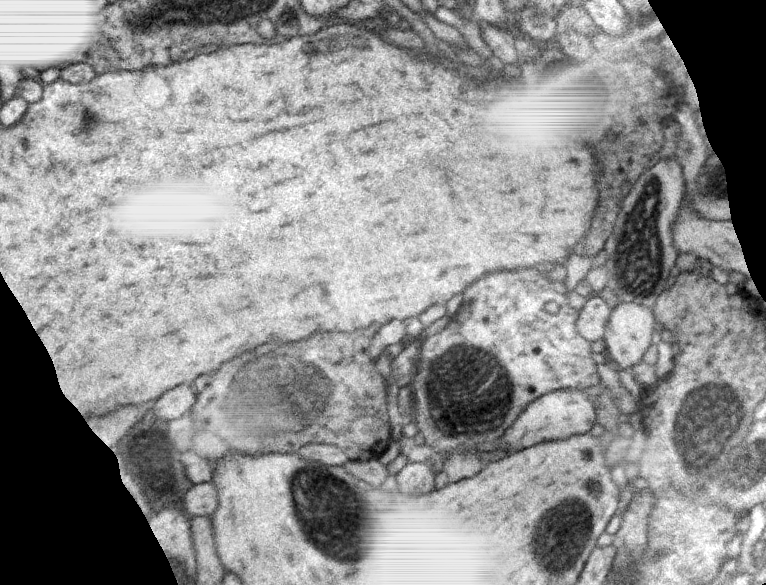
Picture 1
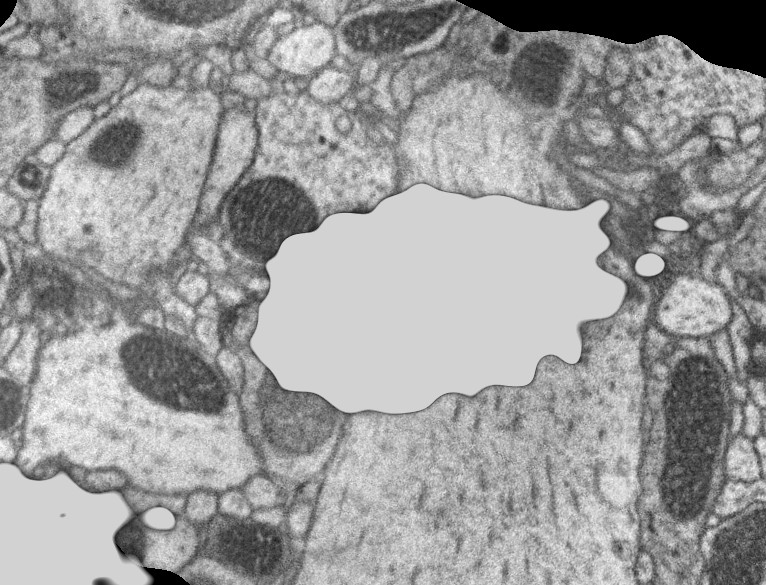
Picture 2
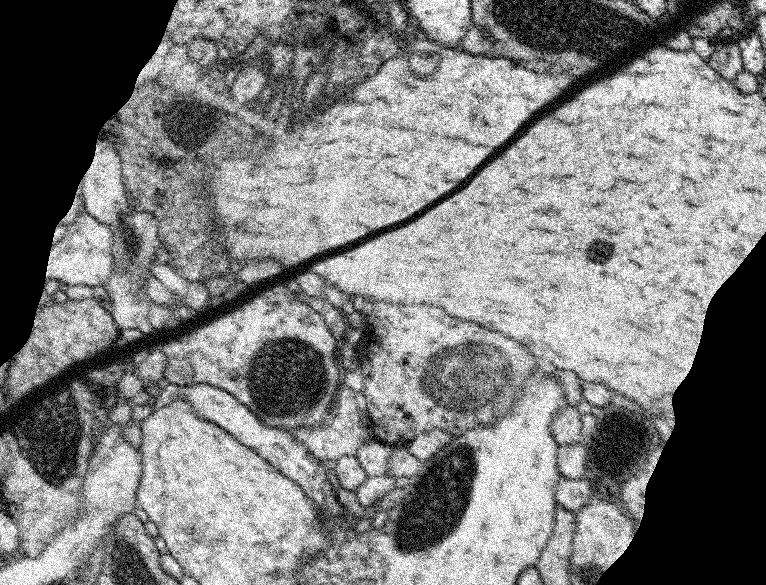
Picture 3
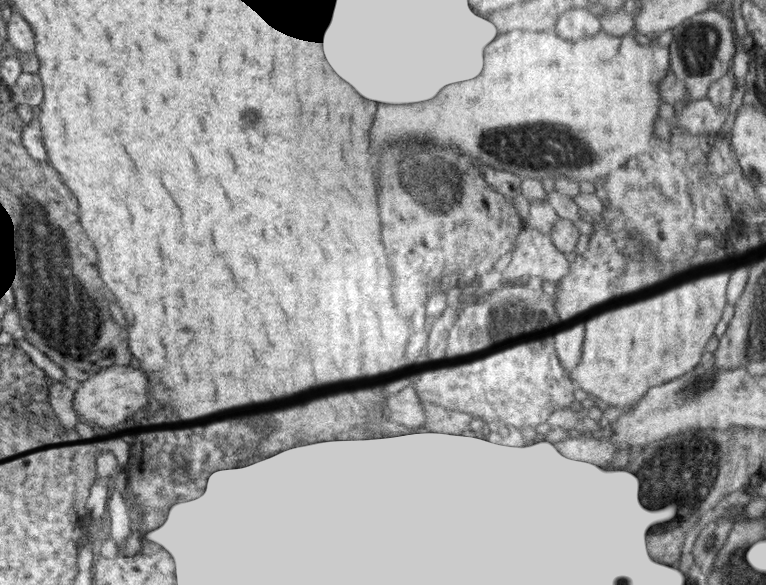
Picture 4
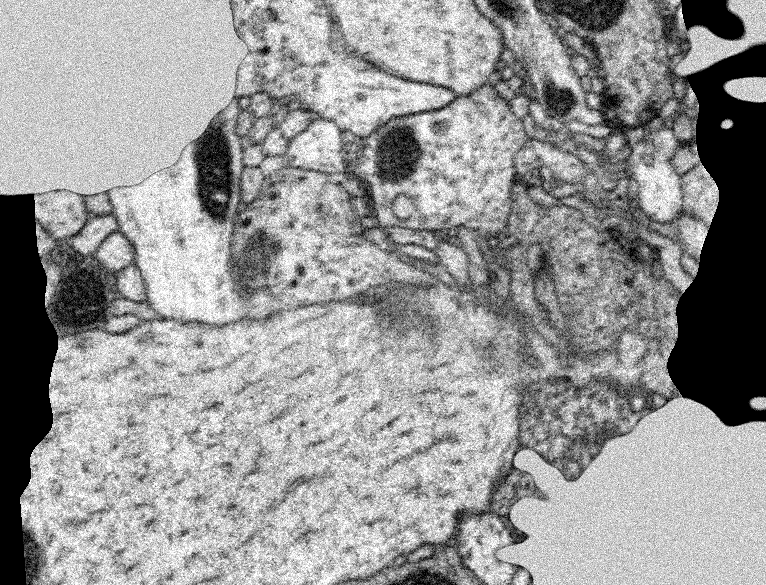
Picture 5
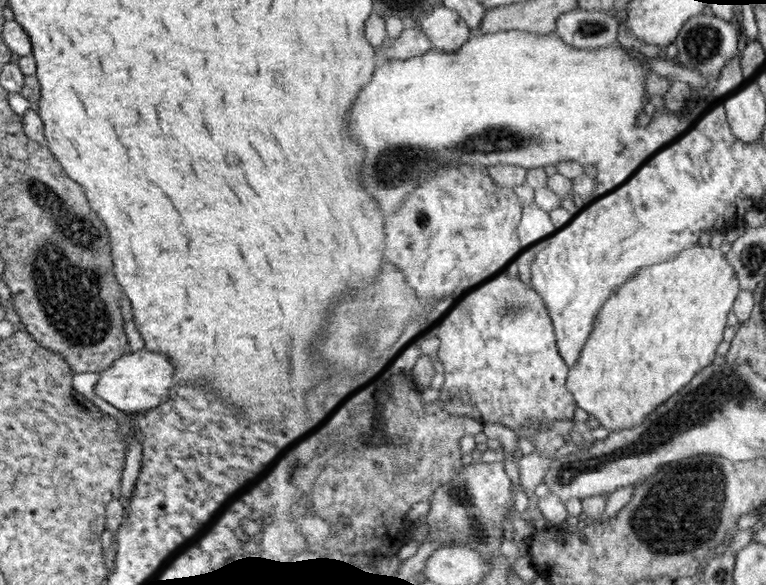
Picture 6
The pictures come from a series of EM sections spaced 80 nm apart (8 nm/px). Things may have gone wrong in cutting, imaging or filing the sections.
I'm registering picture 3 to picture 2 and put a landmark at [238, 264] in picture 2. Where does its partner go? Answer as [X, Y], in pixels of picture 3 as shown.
[327, 418]

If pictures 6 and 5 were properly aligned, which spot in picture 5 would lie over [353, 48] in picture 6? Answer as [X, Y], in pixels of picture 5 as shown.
[139, 344]

